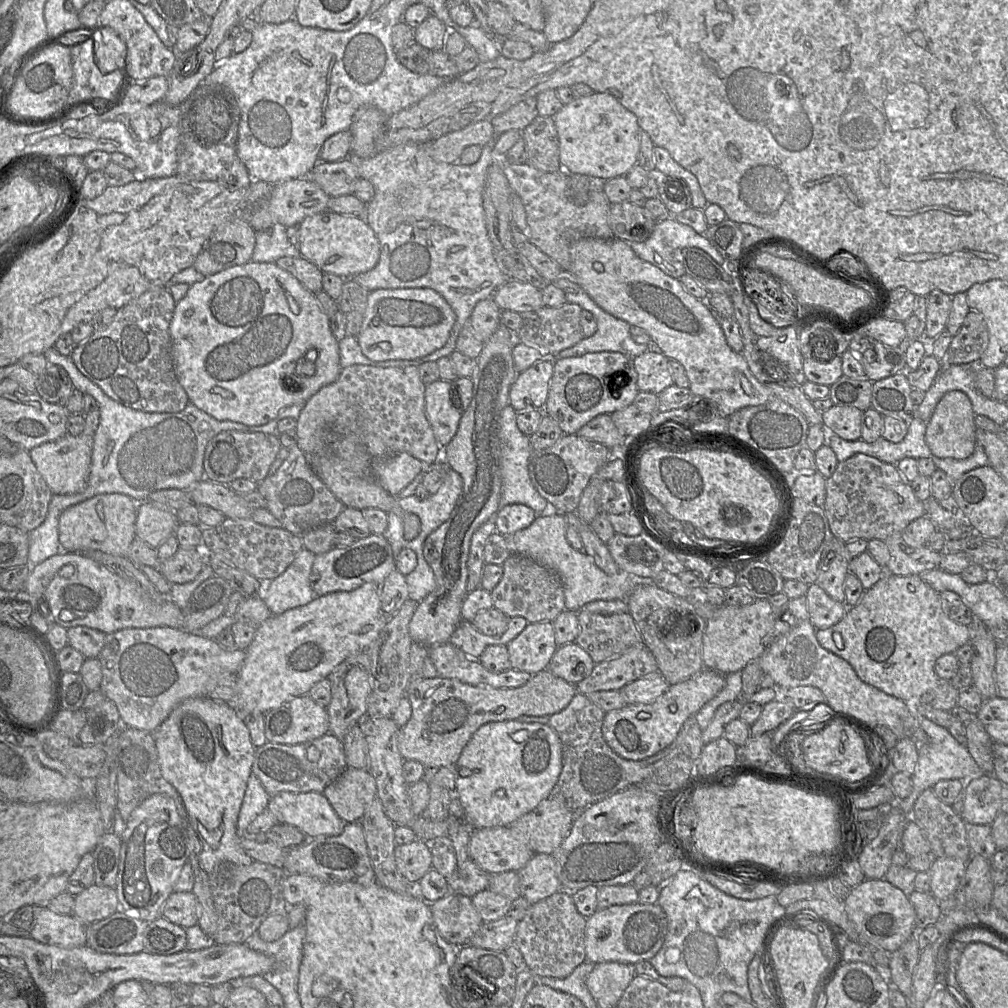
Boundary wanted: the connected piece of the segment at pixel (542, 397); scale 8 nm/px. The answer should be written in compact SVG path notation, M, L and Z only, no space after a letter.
M537 361L517 374L509 393L509 405L517 412L543 407L548 398L549 382L553 374L553 361Z

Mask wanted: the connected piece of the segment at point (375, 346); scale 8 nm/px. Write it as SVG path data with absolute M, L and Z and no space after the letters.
M376 289L368 295L357 339L362 353L373 361L415 359L442 348L449 338L455 319L451 306L433 289Z

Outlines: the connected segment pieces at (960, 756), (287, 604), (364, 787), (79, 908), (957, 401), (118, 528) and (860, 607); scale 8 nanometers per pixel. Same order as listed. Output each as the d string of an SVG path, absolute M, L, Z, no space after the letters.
M925 716L920 717L920 727L927 734L927 743L919 745L919 757L912 774L913 789L906 798L897 801L897 805L909 815L909 819L911 819L911 813L919 795L927 788L933 788L938 781L945 779L967 781L984 774L993 774L985 773L973 759L966 746L959 743L948 729L934 723Z
M303 547L286 570L266 584L262 599L272 616L306 605L316 597L310 585L315 556Z
M347 768L323 794L344 822L355 823L377 797L377 786L368 769Z
M93 884L75 896L73 915L85 925L108 918L120 910L114 887Z
M958 390L947 392L927 422L925 440L932 454L939 458L959 460L970 457L977 444L975 416L972 403L964 392Z
M122 493L98 494L68 507L59 516L59 542L63 551L99 550L128 557L130 544L136 537L137 510L138 502Z
M884 570L884 575L880 580L864 592L855 606L847 608L846 614L838 623L826 629L817 629L815 635L823 648L846 660L863 682L905 702L916 702L921 696L935 688L940 680L934 669L936 660L944 654L955 653L959 647L971 641L971 626L951 620L943 609L940 593L921 580L919 575L898 576Z

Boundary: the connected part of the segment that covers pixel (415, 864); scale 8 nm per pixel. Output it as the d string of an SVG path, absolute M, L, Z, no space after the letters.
M420 839L396 845L394 857L398 871L411 883L418 883L432 869L430 843Z

